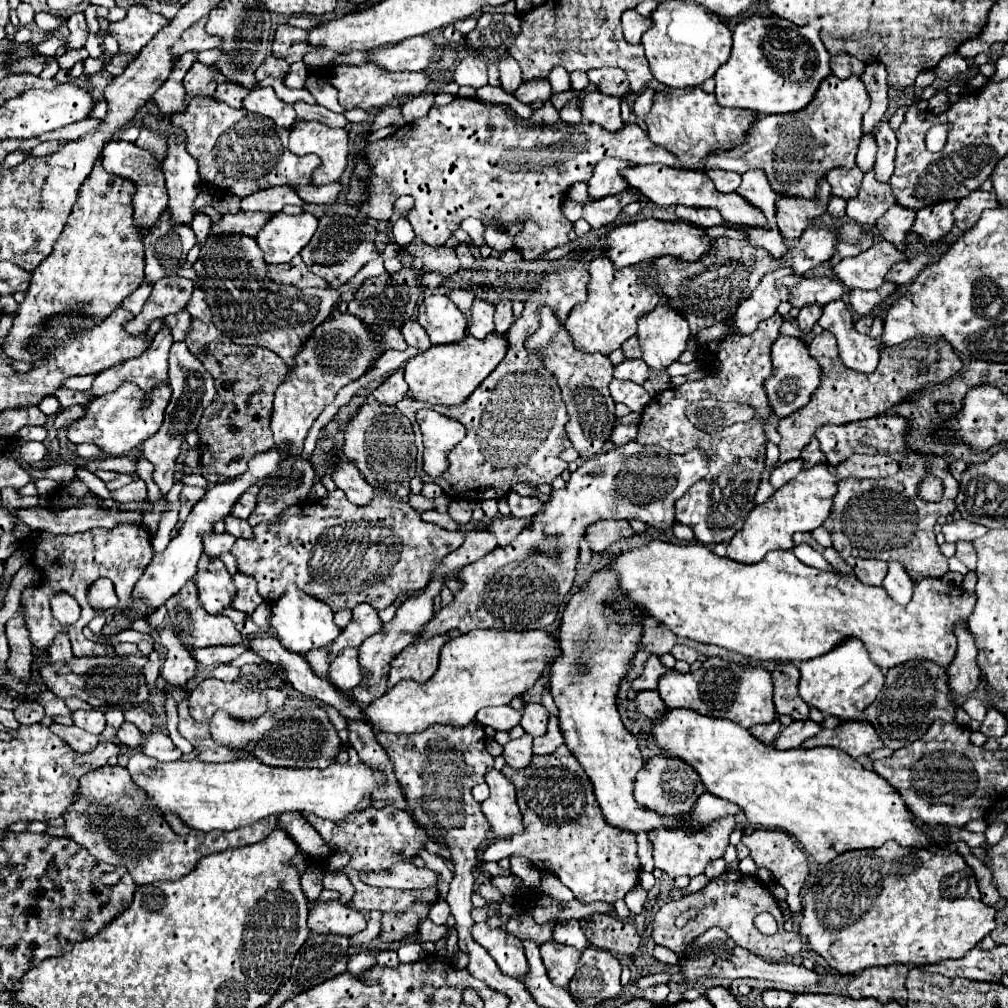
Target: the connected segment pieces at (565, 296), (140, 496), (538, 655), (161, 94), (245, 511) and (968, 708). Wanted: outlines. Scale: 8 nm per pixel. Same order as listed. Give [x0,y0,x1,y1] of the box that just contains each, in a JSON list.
[[413,260,589,500],[113,480,147,502],[365,630,557,734],[153,52,197,116],[231,492,257,520],[963,698,987,722]]

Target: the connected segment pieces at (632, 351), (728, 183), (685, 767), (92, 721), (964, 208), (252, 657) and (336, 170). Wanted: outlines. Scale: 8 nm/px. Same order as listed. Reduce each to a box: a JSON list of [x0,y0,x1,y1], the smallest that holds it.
[[623,336,641,358],[707,170,741,192],[635,754,705,818],[71,710,105,736],[953,190,999,230],[231,650,263,666],[289,120,347,184]]

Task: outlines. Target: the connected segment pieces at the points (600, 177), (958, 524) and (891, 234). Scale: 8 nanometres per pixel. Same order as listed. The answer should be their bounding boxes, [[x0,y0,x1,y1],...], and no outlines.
[[587,158,629,200],[943,518,987,542],[877,204,917,244]]

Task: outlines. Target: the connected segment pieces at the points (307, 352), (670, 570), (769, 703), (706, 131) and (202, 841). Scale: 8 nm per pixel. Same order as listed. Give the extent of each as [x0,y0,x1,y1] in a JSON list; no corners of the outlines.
[[271,310,407,456],[607,540,975,668],[657,658,775,728],[645,88,751,168],[63,766,277,886]]

